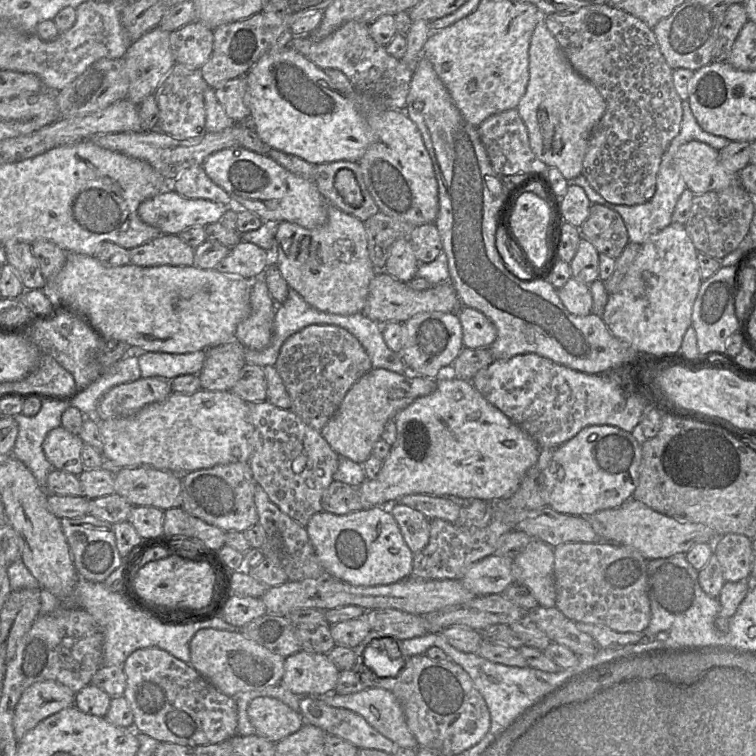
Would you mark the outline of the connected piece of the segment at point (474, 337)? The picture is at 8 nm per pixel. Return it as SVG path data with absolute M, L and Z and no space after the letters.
M461 306L455 313L457 313L462 326L462 340L465 348L489 348L496 340L496 327L480 311Z

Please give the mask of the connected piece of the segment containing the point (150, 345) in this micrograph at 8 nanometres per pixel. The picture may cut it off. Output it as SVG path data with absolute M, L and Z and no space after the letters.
M71 252L67 254L59 273L49 279L43 289L49 300L73 306L103 339L116 339L145 352L187 353L206 350L212 346L235 339L240 322L251 311L250 280L238 275L225 274L213 269L191 266L138 266L128 263L122 266L107 266L92 255Z

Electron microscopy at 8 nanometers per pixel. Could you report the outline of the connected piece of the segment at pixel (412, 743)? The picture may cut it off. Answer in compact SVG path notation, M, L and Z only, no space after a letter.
M365 688L363 691L340 695L335 692L319 697L331 707L347 709L363 717L374 729L390 739L400 748L417 749L419 744L409 730L402 706L391 691L378 688Z

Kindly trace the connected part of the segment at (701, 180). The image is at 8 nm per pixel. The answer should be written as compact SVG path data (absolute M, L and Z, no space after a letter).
M698 140L679 147L675 163L686 187L695 195L721 191L739 183L738 173L728 171L720 163L719 151Z

